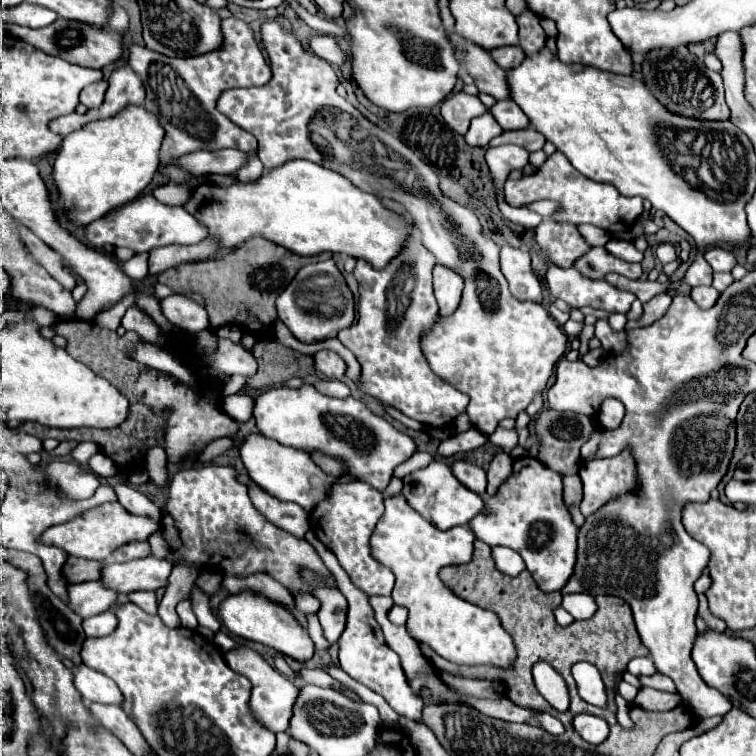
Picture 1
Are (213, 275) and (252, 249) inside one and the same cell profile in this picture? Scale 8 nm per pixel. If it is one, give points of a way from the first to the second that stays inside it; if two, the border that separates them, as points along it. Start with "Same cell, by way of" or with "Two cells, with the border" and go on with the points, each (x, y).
Same cell, by way of (216, 275)

